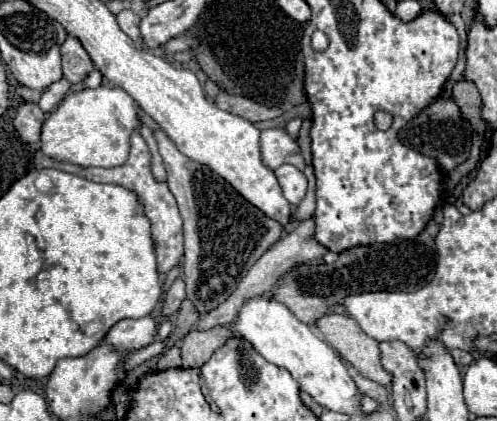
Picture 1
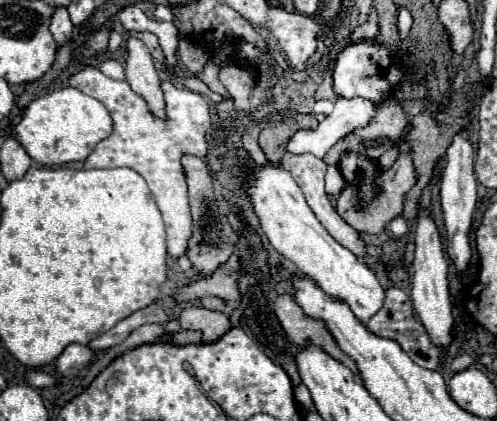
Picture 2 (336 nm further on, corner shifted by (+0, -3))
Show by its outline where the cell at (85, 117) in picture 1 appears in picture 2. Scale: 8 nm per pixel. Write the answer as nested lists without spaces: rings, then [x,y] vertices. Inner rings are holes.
[[[59,88],[51,94],[35,98],[23,112],[21,122],[13,130],[13,138],[27,150],[27,154],[41,166],[59,166],[67,162],[85,160],[97,142],[107,138],[113,130],[113,120],[107,108],[83,94],[77,88]]]

